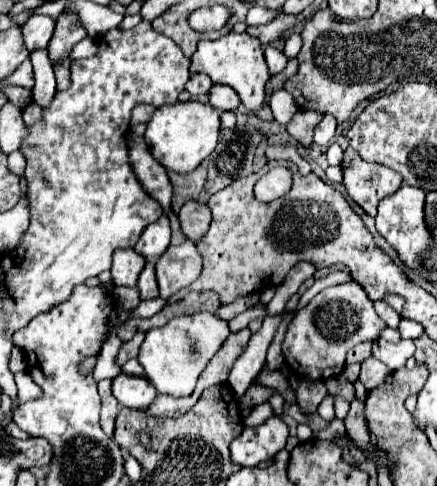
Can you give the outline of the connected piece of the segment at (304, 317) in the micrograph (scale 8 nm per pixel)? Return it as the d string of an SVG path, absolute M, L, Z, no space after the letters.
M358 282L330 286L294 314L284 334L282 354L296 374L312 380L328 380L344 370L344 358L350 348L360 342L378 340L382 330L386 330L386 322L378 318L372 300Z

